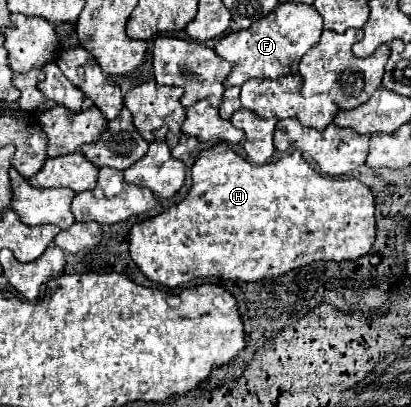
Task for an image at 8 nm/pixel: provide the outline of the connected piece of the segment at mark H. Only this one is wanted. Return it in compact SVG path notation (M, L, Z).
M218 143L198 155L188 195L160 215L132 225L128 243L132 261L150 281L178 287L198 277L260 281L314 261L352 261L372 249L374 225L374 197L358 179L324 177L300 153L290 153L274 163L254 165L236 155L226 143Z

